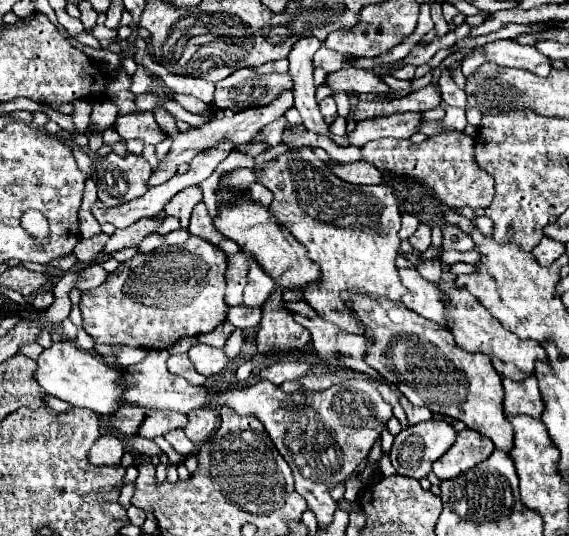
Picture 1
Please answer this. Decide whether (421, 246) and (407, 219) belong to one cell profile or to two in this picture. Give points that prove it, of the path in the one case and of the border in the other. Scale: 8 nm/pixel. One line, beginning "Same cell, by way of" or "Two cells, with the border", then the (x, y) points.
Two cells, with the border (409, 240), (410, 236), (418, 229), (418, 226), (421, 223)

